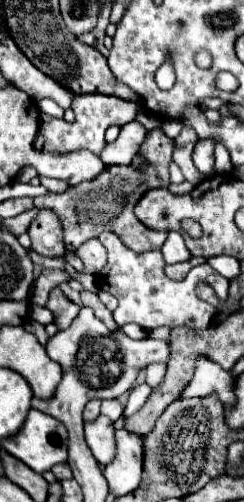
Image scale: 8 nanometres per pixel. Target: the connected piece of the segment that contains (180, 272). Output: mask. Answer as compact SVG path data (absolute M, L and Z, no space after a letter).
M192 257L187 261L183 261L183 263L165 265L165 275L167 275L169 279L173 279L173 281L181 281L181 279L189 273L189 269L191 269L191 267L195 267L205 262L207 262L207 259L203 257Z

